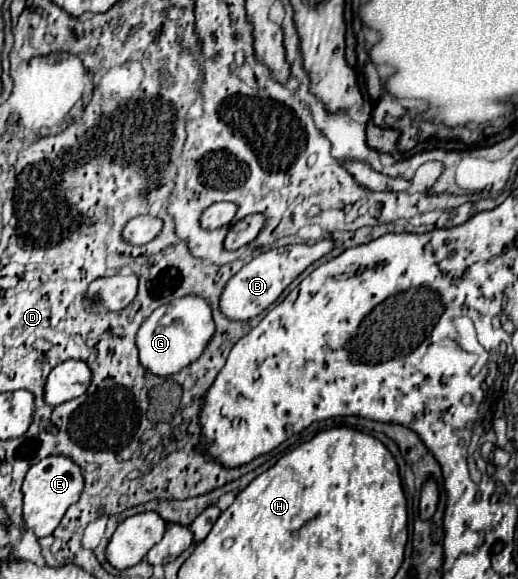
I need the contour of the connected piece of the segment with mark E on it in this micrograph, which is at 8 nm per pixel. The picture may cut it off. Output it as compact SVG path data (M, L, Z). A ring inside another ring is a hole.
M50 455L50 457L38 461L26 473L26 479L24 479L24 485L22 485L22 493L24 493L24 525L32 527L34 535L38 539L50 535L58 527L58 523L64 517L68 505L76 503L80 499L82 491L84 491L82 469L70 457Z

